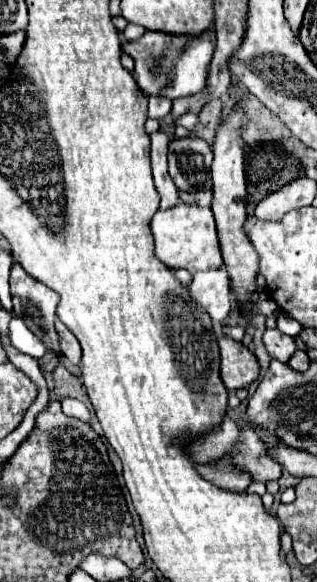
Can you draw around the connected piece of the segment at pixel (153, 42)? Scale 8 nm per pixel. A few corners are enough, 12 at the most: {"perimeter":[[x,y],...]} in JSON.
{"perimeter":[[209,35],[125,41],[145,95],[205,89]]}

